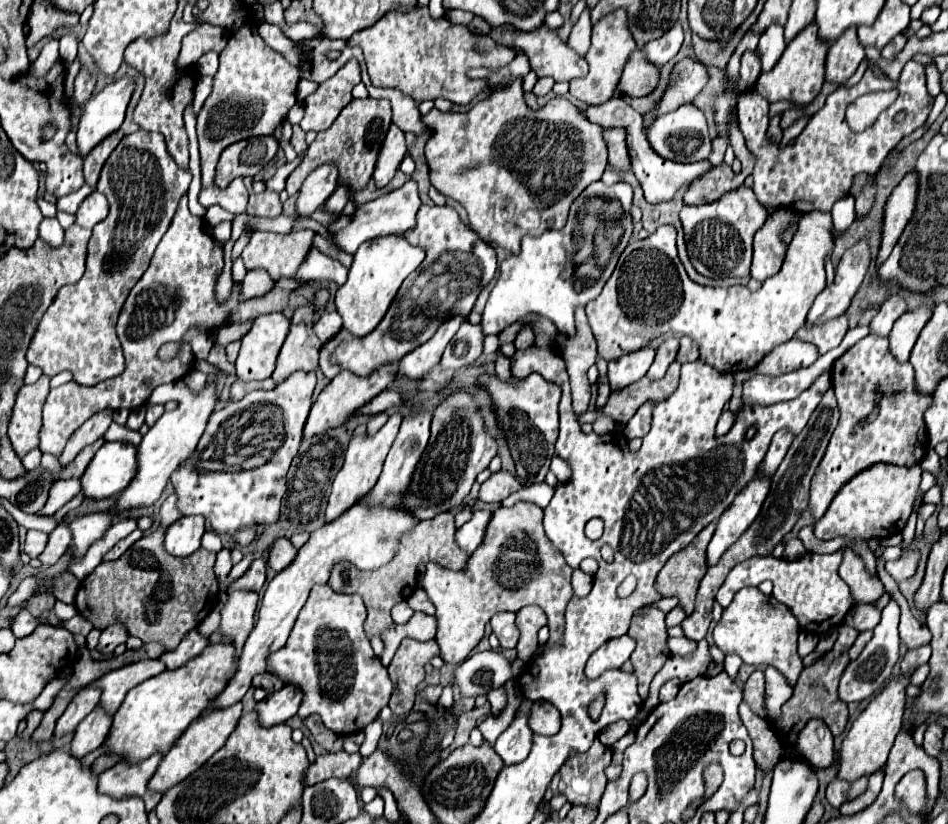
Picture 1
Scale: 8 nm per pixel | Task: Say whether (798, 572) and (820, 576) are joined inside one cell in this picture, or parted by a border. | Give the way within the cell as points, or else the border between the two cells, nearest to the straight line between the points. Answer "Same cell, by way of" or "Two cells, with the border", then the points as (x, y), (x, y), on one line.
Same cell, by way of (806, 576)

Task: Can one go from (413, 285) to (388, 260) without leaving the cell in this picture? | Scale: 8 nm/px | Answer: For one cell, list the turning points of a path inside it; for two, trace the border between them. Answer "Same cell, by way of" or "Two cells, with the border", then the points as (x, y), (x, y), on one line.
Two cells, with the border (378, 327), (382, 318), (386, 315), (390, 304), (394, 301), (402, 282), (422, 264), (426, 257), (426, 253), (422, 248), (410, 244), (405, 237)

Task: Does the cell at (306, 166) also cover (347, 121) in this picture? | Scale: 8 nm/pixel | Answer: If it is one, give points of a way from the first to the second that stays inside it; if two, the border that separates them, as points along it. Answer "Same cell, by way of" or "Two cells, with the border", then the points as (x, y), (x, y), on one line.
Same cell, by way of (338, 151)

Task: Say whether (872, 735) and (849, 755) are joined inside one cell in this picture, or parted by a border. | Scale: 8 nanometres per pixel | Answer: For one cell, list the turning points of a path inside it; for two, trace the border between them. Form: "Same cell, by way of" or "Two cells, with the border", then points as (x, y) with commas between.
Same cell, by way of (856, 743)

